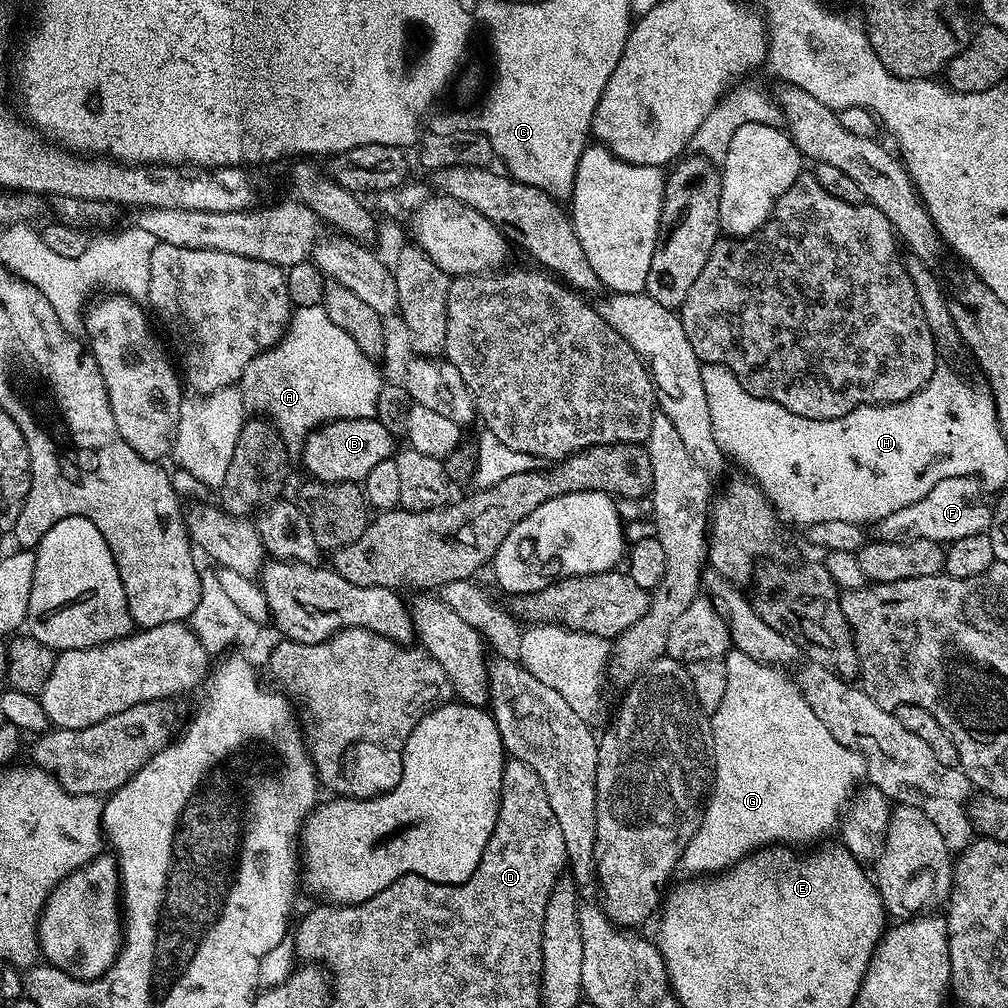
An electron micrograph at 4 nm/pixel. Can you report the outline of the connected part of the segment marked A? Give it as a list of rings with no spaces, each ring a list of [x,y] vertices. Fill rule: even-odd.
[[[323,306],[297,307],[284,330],[284,337],[273,348],[268,348],[248,363],[238,382],[238,389],[249,413],[275,424],[285,444],[300,446],[315,428],[330,420],[375,416],[382,385],[376,364],[373,357],[358,350],[358,342],[354,342],[342,326],[334,326],[334,322],[330,322],[330,314],[326,314]]]

